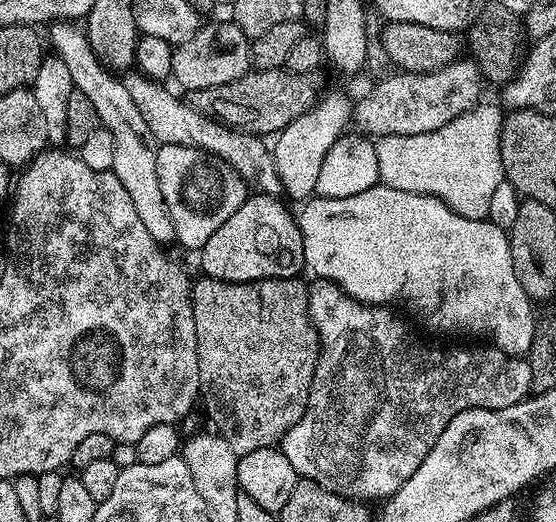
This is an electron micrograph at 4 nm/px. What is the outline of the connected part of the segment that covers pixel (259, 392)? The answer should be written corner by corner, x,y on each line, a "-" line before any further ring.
201,275
192,285
192,309
194,310
194,334
198,346
198,378
200,379
199,399
204,400
204,408
213,420
215,431
230,442
230,450
234,450
236,457
250,454
250,450
277,447
283,441
284,435
299,423
304,412
308,409
310,390
314,382
314,374
320,357
320,336
310,316
310,302
308,301
308,284
300,278
291,280
261,280
255,284
231,284
221,280
211,280
209,276

